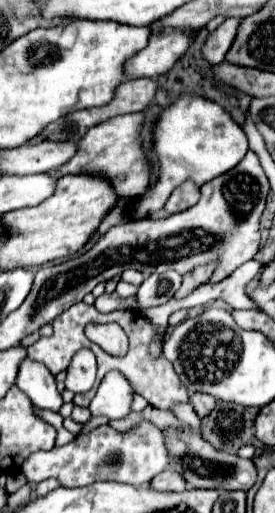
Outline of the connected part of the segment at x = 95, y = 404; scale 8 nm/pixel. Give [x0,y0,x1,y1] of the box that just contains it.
[88,372,132,420]

